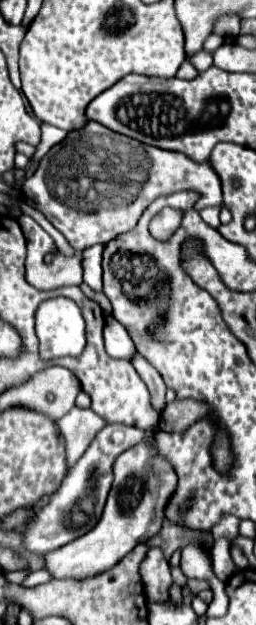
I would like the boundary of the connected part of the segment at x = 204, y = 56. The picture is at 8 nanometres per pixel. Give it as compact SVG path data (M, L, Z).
M200 50L200 52L196 52L194 56L188 56L188 62L190 62L196 70L202 72L202 70L206 70L206 68L212 66L212 54Z

